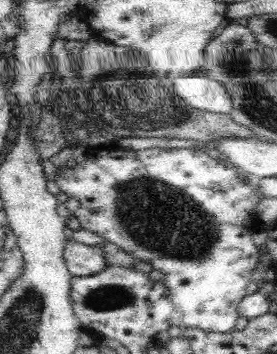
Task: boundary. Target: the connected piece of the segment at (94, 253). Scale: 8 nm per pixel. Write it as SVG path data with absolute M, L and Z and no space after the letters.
M73 238L67 241L63 256L71 277L94 276L108 268L100 247L86 246Z

